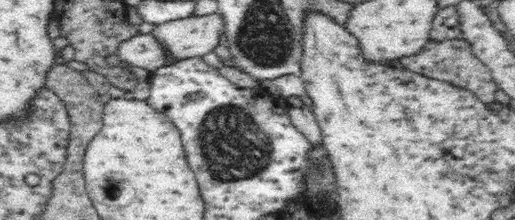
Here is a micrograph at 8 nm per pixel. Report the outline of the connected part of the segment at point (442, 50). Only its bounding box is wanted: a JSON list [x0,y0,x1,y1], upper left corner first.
[398,38,498,104]

